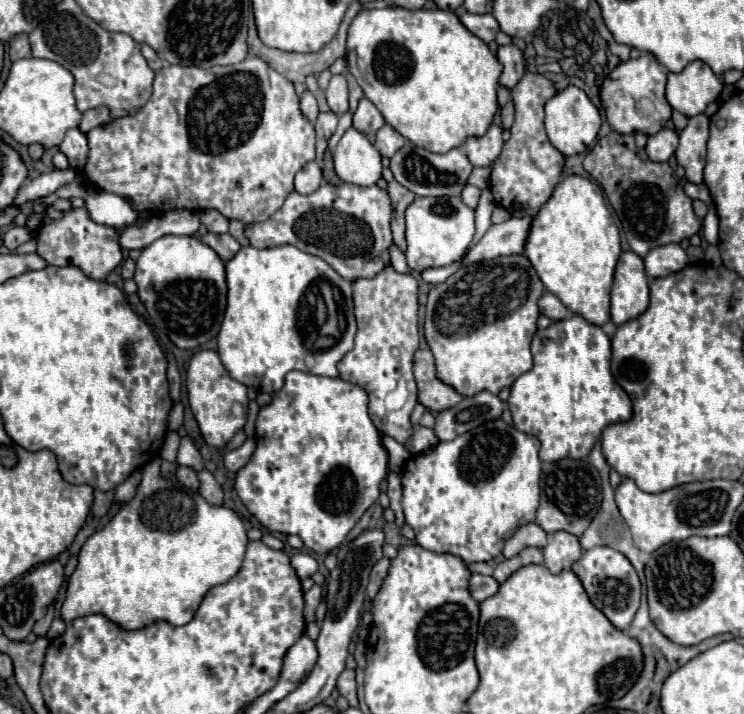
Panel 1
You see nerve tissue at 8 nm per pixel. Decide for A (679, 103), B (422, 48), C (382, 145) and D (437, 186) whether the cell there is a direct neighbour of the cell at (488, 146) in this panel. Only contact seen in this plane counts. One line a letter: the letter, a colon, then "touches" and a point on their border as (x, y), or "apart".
A: apart
B: touches (476, 136)
C: apart
D: touches (467, 157)

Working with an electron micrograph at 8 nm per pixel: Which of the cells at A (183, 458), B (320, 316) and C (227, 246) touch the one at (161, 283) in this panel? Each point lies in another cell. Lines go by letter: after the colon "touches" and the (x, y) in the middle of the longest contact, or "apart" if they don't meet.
A: apart
B: touches (226, 299)
C: touches (210, 247)

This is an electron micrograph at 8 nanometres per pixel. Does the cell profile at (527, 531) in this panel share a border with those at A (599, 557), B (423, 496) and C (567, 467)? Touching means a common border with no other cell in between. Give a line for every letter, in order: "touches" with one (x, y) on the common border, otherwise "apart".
A: apart
B: touches (512, 534)
C: touches (541, 527)

